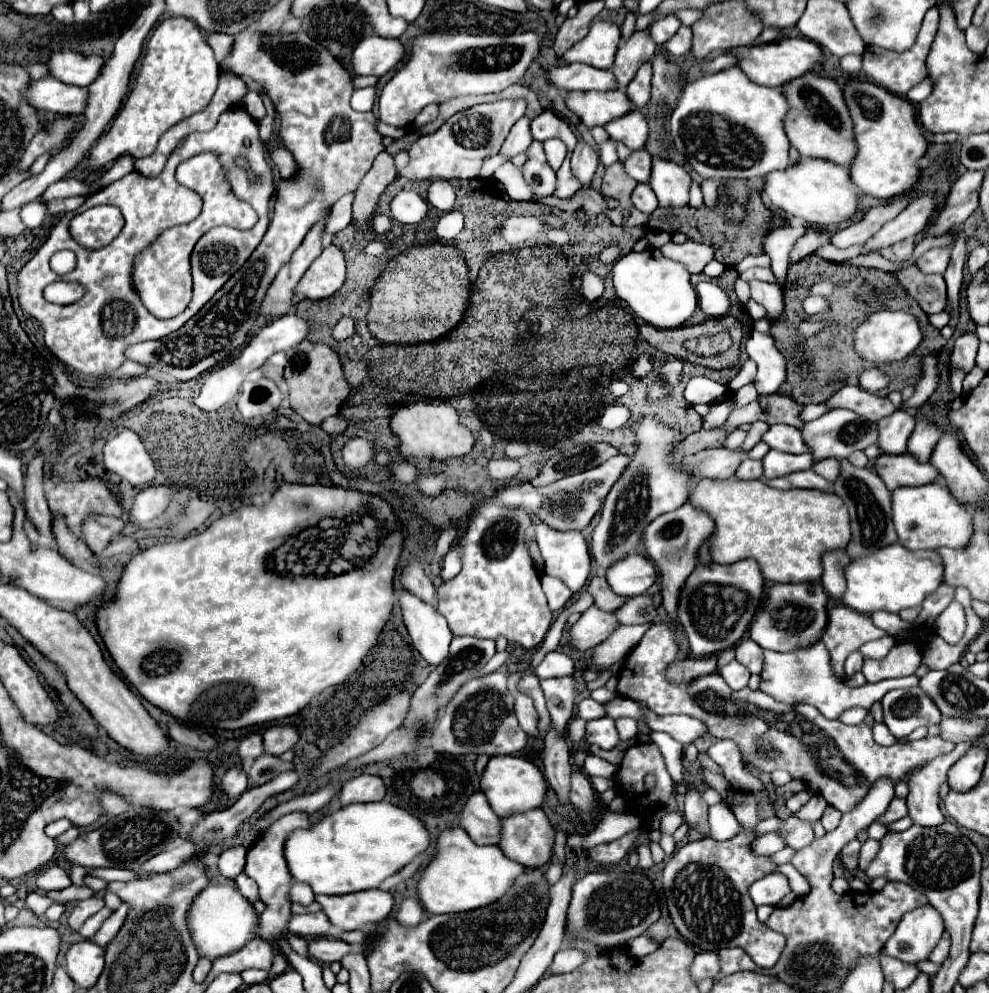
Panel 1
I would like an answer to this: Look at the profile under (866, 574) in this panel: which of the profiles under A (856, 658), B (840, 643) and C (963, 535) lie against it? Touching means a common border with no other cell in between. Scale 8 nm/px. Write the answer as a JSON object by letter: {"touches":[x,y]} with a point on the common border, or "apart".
{"A":"apart","B":{"touches":[855,610]},"C":{"touches":[914,550]}}

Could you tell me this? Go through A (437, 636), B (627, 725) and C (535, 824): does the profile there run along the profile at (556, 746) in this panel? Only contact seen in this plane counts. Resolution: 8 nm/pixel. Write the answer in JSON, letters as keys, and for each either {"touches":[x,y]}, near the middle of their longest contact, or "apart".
{"A":"apart","B":"apart","C":"apart"}

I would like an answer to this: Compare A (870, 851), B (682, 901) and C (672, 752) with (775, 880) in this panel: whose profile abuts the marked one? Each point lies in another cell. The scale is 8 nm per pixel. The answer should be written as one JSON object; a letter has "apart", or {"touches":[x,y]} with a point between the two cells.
{"A":"apart","B":{"touches":[752,883]},"C":"apart"}

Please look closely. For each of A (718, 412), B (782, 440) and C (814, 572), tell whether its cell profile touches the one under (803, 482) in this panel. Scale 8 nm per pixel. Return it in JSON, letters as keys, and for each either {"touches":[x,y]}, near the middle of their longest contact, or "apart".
{"A":"apart","B":"apart","C":{"touches":[794,487]}}

